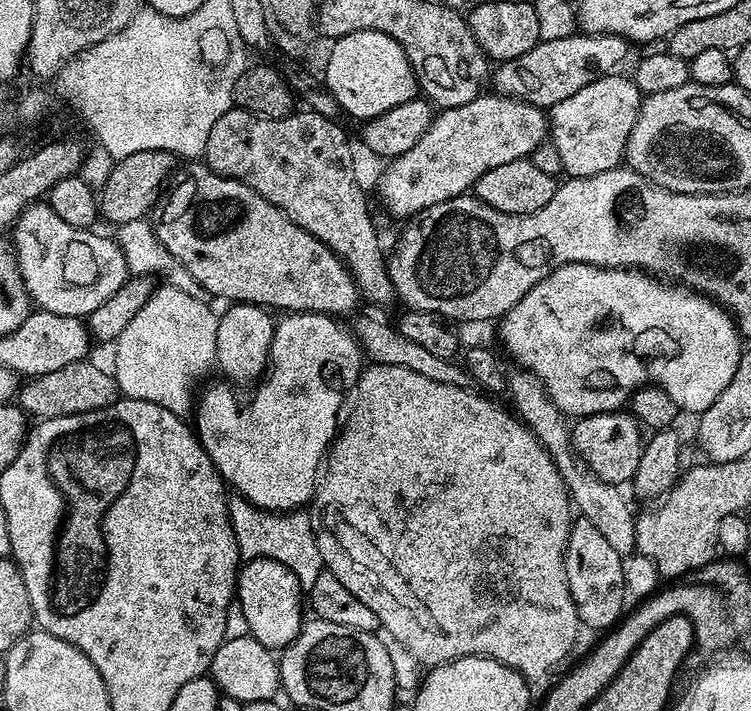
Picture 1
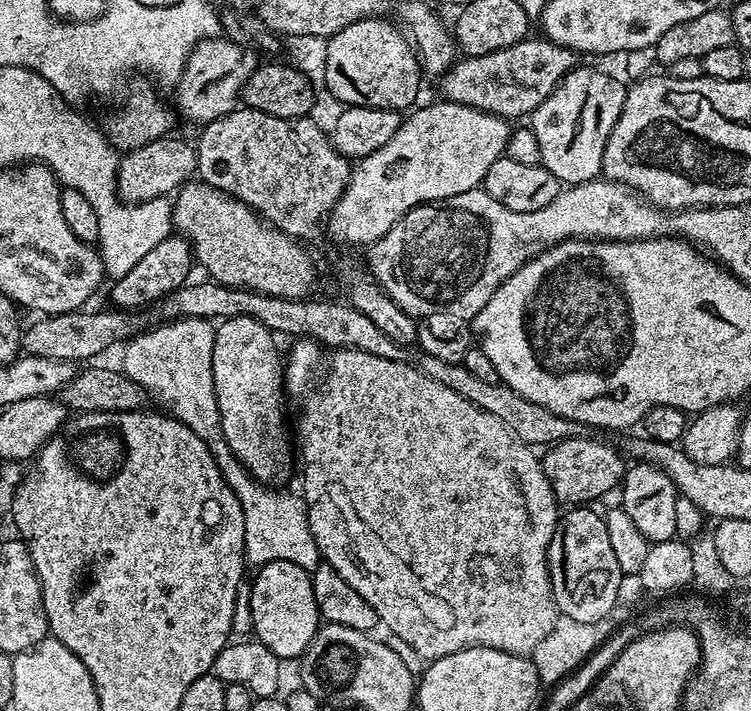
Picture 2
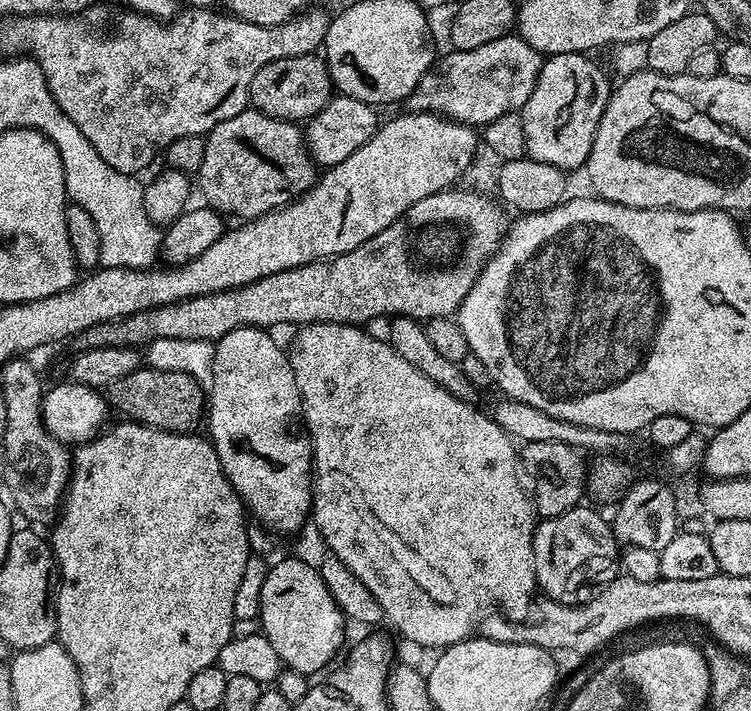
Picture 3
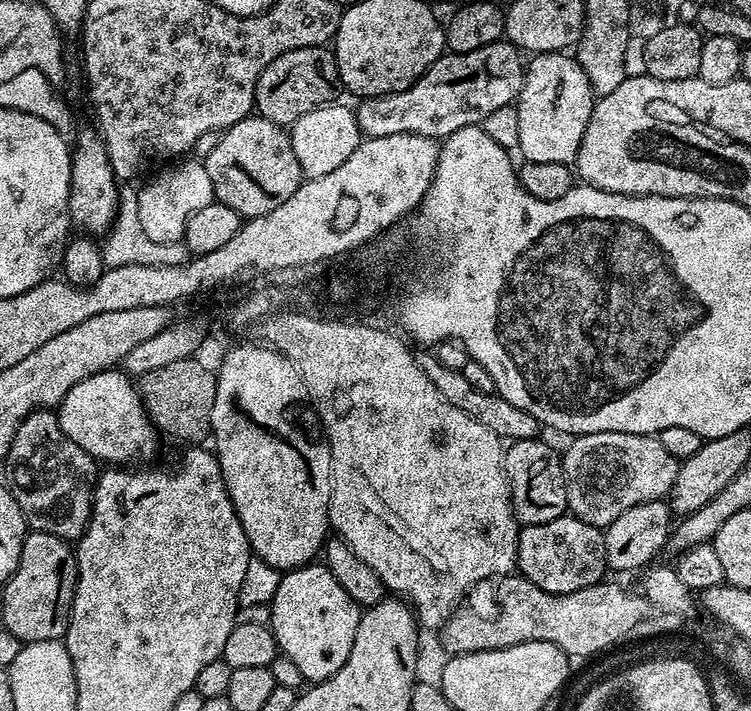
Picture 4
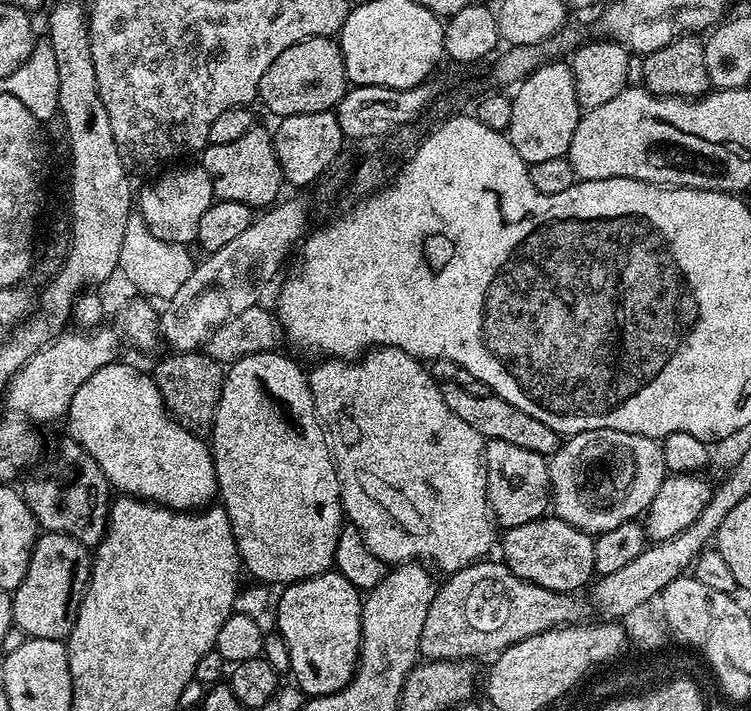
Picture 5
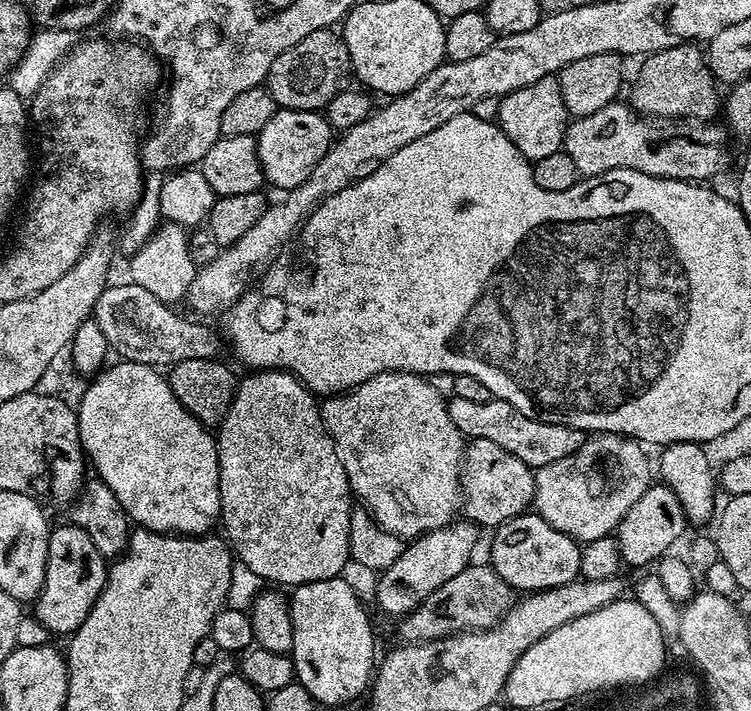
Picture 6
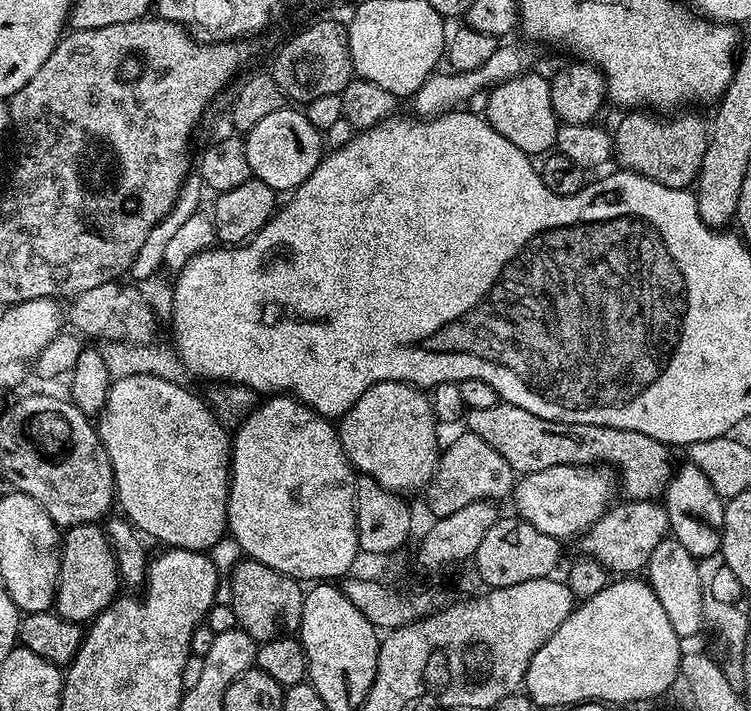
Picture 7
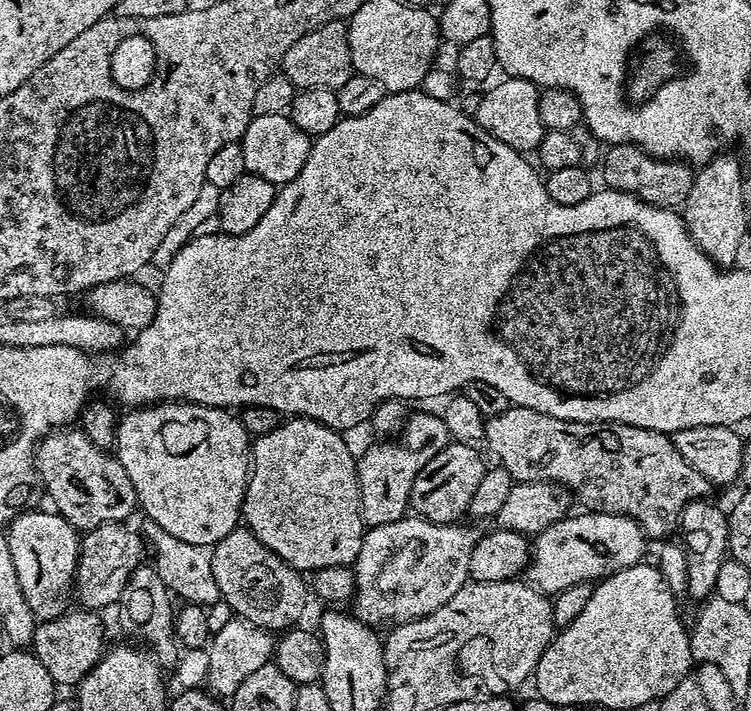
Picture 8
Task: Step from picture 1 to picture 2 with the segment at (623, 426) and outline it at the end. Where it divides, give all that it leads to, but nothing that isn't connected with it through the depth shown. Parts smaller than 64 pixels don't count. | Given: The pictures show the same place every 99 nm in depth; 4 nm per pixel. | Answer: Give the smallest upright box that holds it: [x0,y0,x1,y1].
[543,435,626,506]

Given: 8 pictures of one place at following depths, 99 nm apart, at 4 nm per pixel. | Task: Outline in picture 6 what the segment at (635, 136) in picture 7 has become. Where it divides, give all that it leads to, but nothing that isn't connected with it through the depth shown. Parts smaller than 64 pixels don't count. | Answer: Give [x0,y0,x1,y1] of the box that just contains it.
[630,42,722,122]

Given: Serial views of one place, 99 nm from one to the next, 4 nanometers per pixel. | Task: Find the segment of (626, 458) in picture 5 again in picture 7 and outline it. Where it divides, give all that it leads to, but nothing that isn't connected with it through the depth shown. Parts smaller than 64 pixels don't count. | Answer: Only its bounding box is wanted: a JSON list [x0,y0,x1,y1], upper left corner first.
[514,464,618,542]

